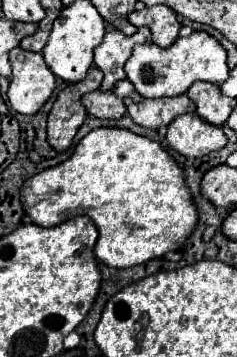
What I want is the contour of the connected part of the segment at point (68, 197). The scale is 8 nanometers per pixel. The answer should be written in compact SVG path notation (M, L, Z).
M92 129L80 139L70 159L64 163L44 169L34 177L26 179L20 187L20 203L32 217L34 225L54 227L76 215L86 215L98 229L98 241L94 255L98 261L110 267L134 267L150 259L162 257L168 251L176 251L186 241L186 235L198 221L196 207L184 183L184 171L176 161L160 147L160 143L140 137L128 129Z

